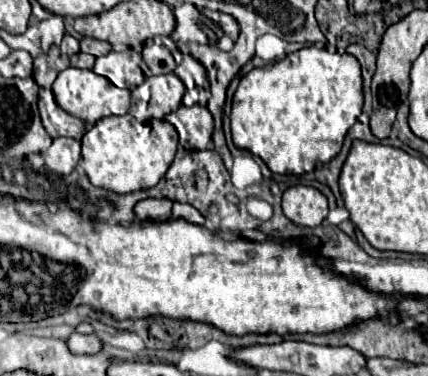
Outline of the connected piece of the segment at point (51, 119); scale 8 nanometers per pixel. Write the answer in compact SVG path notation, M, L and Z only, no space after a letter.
M41 89L39 91L39 111L41 111L41 119L43 119L43 127L47 129L47 133L55 139L55 137L73 137L73 139L81 139L85 133L85 125L81 119L69 115L67 111L63 111L53 97L51 89Z

